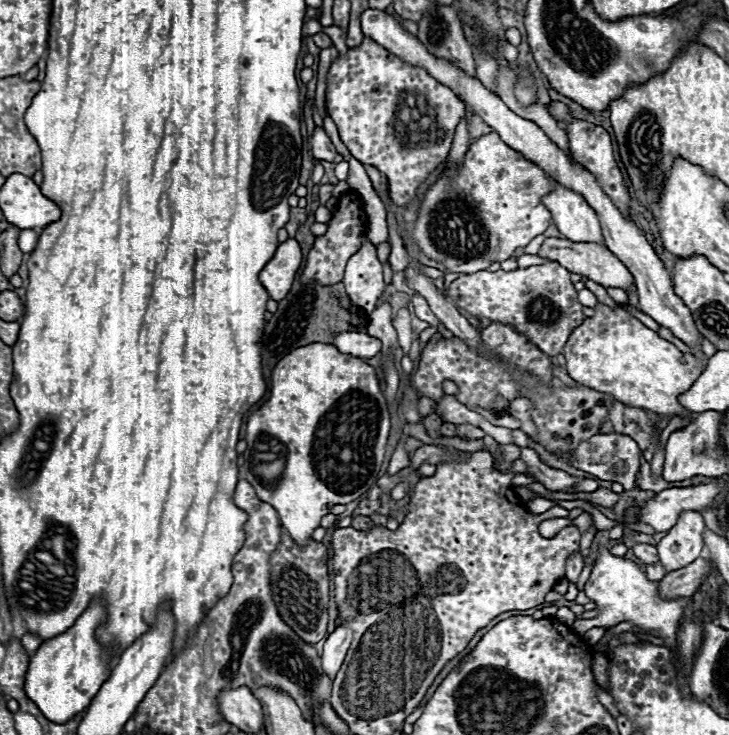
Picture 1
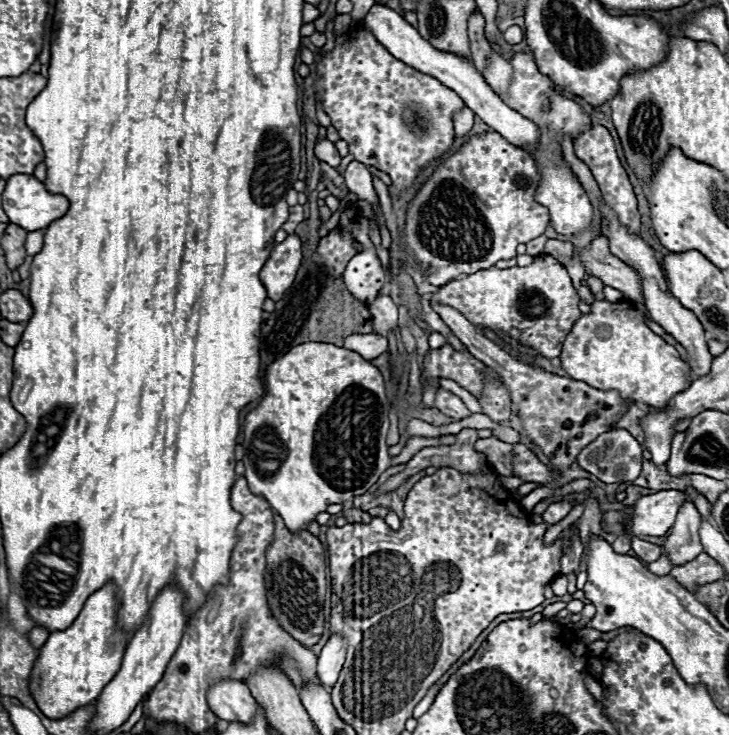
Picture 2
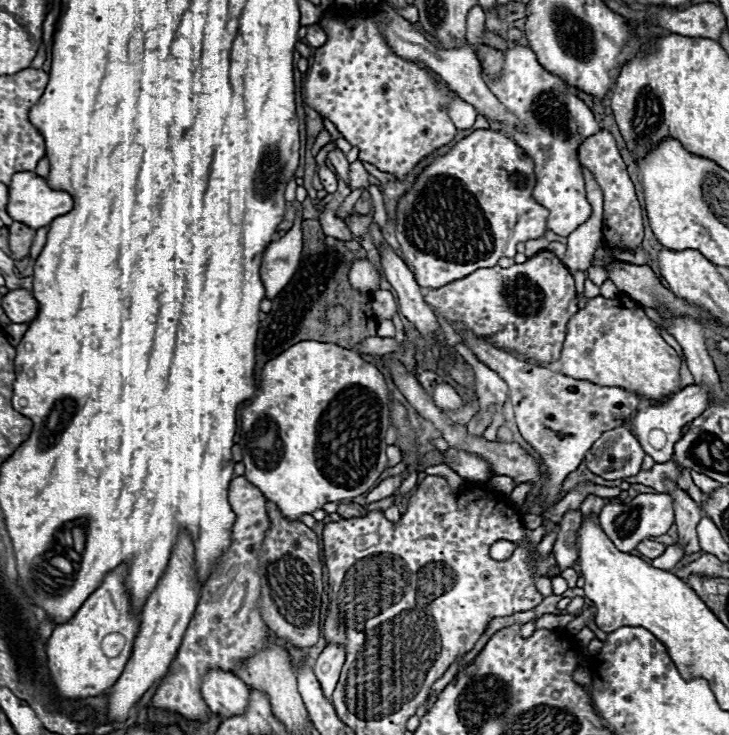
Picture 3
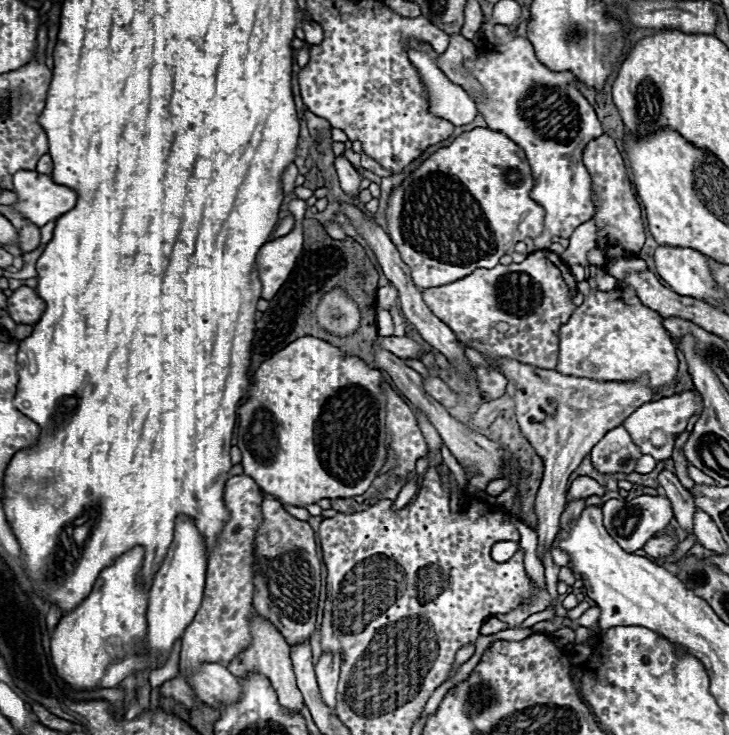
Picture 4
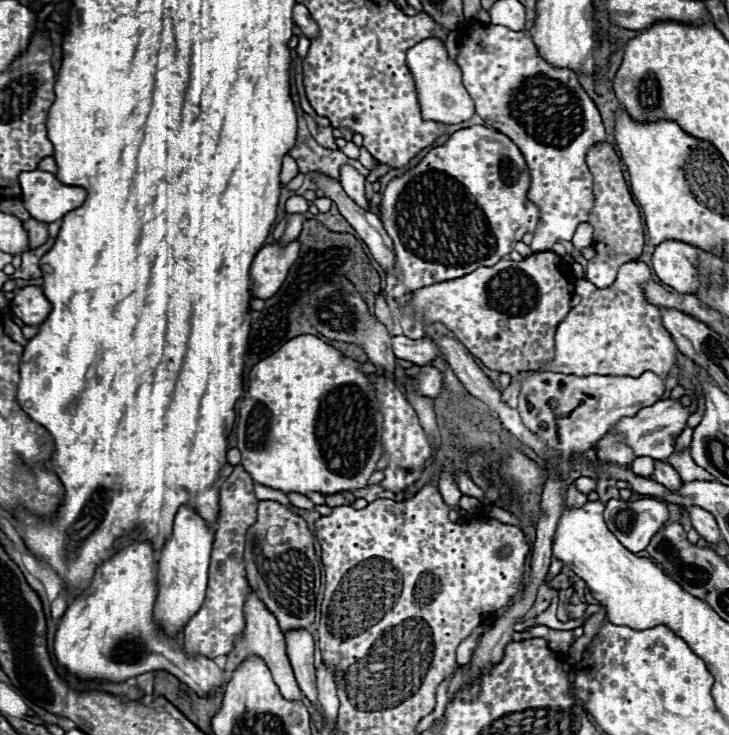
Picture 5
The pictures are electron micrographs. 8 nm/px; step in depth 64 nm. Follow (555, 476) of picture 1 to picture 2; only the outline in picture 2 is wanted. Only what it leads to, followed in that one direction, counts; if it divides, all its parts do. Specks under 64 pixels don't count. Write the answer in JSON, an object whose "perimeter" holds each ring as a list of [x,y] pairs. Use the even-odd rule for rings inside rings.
{"perimeter":[[[514,444],[512,452],[512,474],[522,478],[524,482],[536,482],[536,484],[548,484],[554,482],[554,472],[544,466],[524,444]]]}

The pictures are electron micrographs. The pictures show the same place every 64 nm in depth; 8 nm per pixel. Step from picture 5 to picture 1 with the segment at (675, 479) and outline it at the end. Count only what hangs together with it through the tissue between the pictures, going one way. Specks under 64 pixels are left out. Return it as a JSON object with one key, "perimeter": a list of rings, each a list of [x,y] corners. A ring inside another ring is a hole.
{"perimeter":[[[686,510],[680,514],[676,526],[672,526],[656,546],[660,552],[660,562],[668,572],[688,566],[702,554],[702,532],[704,520],[700,512]]]}

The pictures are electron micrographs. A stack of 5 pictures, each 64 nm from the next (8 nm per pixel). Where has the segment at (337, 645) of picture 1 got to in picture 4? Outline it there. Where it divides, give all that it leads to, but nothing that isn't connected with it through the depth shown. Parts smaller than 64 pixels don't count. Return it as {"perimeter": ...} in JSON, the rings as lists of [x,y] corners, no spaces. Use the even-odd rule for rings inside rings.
{"perimeter":[[[322,654],[316,664],[318,686],[324,704],[334,710],[336,708],[336,684],[340,676],[340,656],[338,654]]]}

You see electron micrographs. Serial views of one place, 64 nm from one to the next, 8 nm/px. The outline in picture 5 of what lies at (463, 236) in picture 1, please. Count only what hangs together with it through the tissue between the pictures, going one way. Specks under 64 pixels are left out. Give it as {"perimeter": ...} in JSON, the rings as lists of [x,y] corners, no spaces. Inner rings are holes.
{"perimeter":[[[470,126],[448,136],[442,146],[432,148],[412,170],[388,182],[380,218],[384,230],[392,238],[394,266],[386,274],[386,298],[402,298],[422,286],[454,280],[480,266],[494,266],[514,250],[514,234],[520,228],[520,218],[526,212],[530,174],[524,156],[516,144],[486,126]]]}

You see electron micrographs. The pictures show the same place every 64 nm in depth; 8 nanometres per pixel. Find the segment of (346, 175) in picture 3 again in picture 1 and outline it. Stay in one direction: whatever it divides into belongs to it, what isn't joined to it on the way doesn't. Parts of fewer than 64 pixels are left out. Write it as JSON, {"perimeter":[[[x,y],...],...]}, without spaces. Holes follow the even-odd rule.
{"perimeter":[[[322,128],[314,130],[314,136],[312,136],[312,154],[314,154],[316,160],[326,160],[326,162],[334,162],[336,154],[338,154],[334,144],[330,142],[330,138],[326,136],[326,132]]]}

